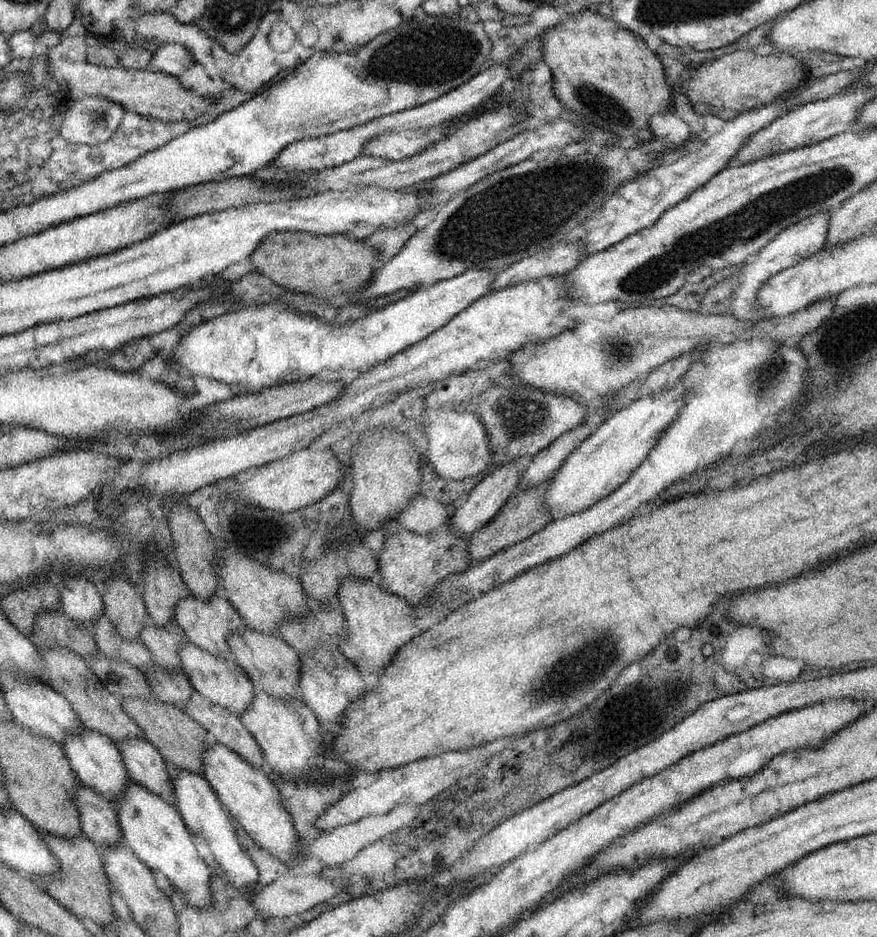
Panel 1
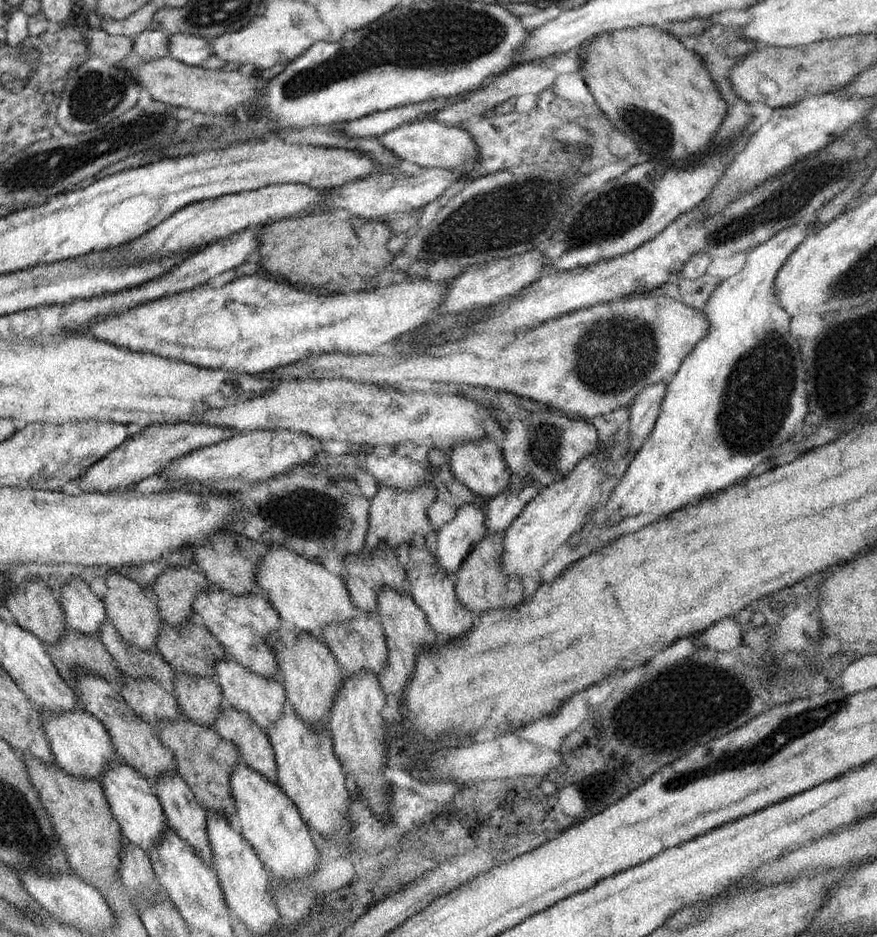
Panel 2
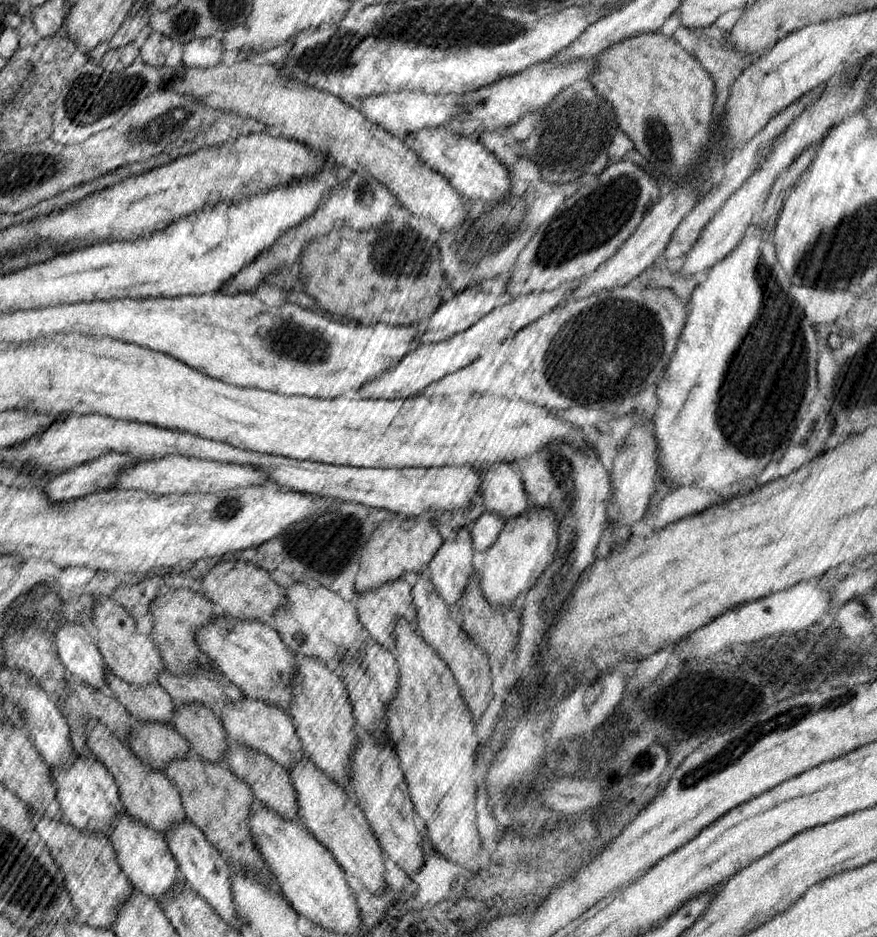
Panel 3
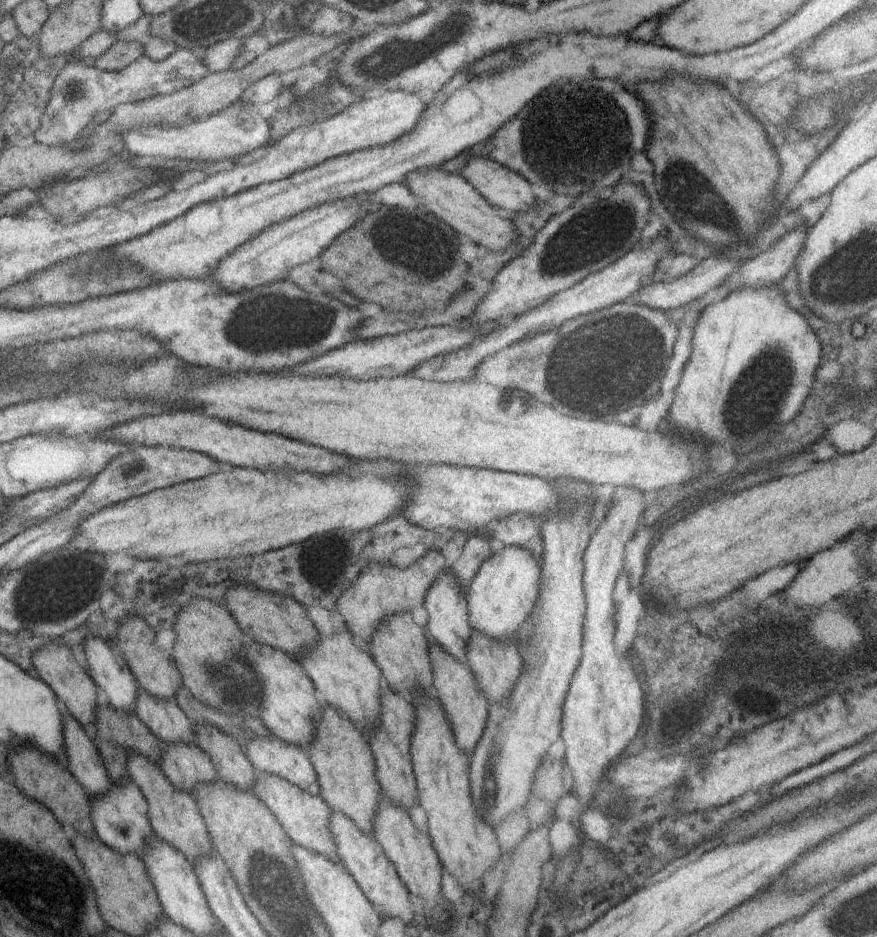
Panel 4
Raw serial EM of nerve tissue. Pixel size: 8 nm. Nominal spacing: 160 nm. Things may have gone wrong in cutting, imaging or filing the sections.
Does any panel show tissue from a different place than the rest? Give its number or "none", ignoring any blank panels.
none

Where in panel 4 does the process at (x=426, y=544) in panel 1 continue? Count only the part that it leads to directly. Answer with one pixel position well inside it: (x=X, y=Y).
(x=466, y=707)

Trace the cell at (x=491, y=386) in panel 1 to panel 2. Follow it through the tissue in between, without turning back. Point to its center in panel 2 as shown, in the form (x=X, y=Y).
(x=545, y=449)

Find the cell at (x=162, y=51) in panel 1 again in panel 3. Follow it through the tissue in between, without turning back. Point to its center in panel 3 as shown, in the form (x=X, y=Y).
(x=205, y=53)

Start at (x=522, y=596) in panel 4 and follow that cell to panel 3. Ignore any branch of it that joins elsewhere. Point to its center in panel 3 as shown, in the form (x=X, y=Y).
(x=527, y=545)

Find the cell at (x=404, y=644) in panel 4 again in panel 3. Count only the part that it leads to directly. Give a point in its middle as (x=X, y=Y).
(x=378, y=610)

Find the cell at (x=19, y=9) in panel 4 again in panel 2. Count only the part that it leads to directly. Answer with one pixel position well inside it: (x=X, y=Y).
(x=57, y=2)

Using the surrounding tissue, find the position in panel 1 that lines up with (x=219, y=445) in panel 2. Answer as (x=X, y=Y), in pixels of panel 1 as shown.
(x=226, y=475)

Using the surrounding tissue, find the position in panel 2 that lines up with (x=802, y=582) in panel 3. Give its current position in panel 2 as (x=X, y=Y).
(x=799, y=576)

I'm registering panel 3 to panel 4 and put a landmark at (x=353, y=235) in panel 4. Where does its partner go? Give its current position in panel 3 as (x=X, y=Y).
(x=354, y=251)

